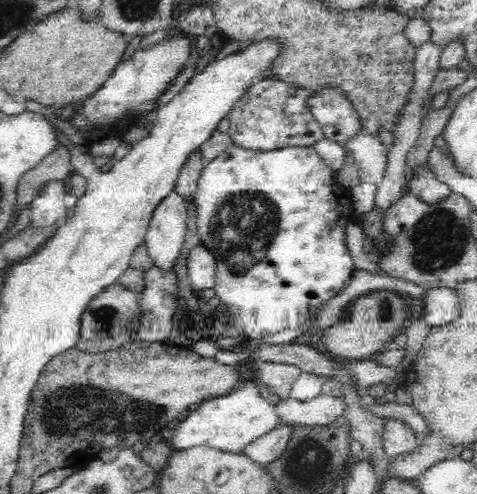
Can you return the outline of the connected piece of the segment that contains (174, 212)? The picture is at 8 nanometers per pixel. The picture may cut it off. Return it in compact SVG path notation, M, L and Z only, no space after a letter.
M170 194L158 206L149 230L145 235L143 246L150 257L150 266L174 275L174 264L180 256L186 236L187 205L178 194Z

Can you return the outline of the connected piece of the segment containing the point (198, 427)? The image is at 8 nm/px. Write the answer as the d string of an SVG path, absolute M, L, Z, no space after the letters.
M253 380L244 382L240 388L225 397L213 398L193 410L177 424L172 436L174 451L186 451L206 445L211 449L228 454L241 454L251 442L278 425L274 406L262 398Z

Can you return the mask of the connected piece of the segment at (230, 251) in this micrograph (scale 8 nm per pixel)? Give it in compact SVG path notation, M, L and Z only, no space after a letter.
M232 145L202 170L194 206L196 207L196 227L200 244L216 259L217 270L213 286L215 294L218 295L221 303L228 307L228 312L234 316L234 331L244 333L250 340L262 338L264 334L271 335L289 328L296 328L300 324L310 324L316 310L350 284L356 268L350 249L348 249L346 225L355 221L355 210L350 190L339 186L336 172L326 165L316 146L288 146L254 153Z

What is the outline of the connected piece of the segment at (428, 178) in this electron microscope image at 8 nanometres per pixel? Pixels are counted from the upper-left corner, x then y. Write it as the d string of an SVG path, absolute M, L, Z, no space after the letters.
M424 166L416 171L416 176L412 180L411 195L414 195L420 202L429 206L438 206L448 200L452 190L438 180L429 166Z

